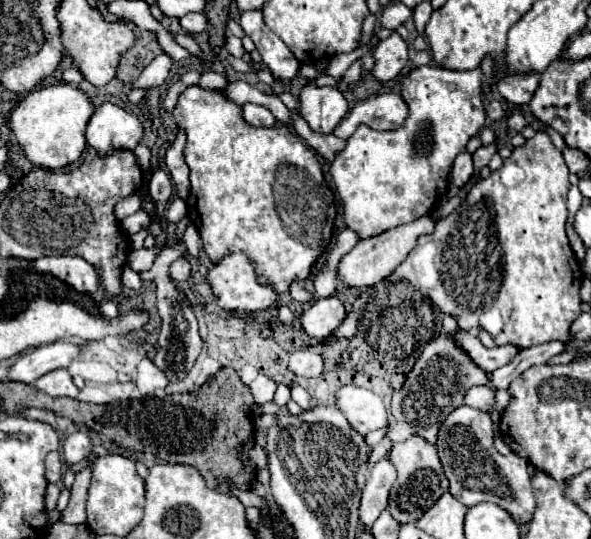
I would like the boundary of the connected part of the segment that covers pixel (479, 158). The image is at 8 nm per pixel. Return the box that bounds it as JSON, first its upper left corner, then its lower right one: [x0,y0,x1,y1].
[472,141,498,177]

